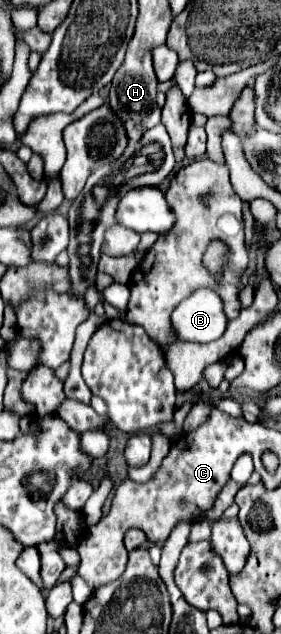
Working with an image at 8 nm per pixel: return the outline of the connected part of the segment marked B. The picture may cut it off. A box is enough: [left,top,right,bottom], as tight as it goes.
[172,290,228,342]

